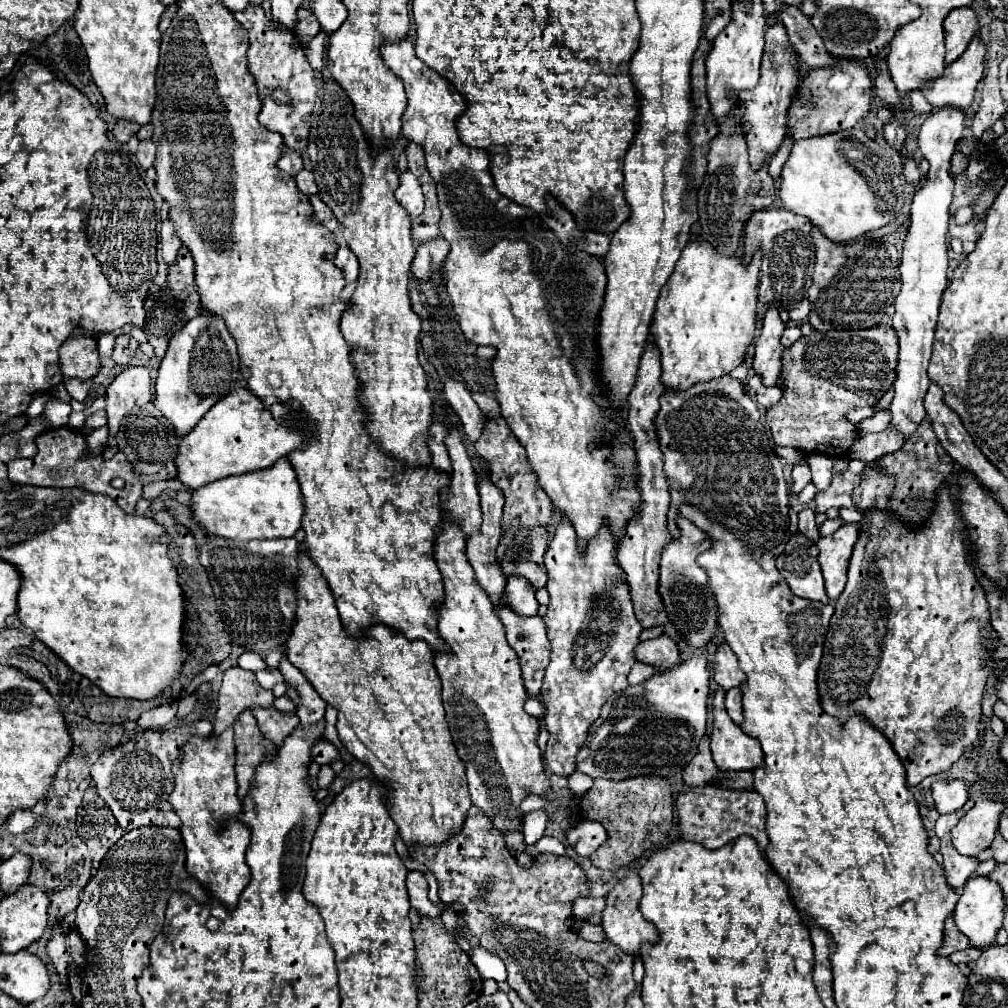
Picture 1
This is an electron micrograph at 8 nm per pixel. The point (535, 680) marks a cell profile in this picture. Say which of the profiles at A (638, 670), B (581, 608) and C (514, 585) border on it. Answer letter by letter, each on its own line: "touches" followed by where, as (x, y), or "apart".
A: apart
B: touches (549, 654)
C: touches (515, 612)

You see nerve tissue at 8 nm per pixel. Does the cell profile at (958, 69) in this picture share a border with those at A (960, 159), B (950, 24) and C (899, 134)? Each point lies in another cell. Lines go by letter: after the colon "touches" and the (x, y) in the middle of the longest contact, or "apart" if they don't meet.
A: apart
B: touches (964, 51)
C: apart

